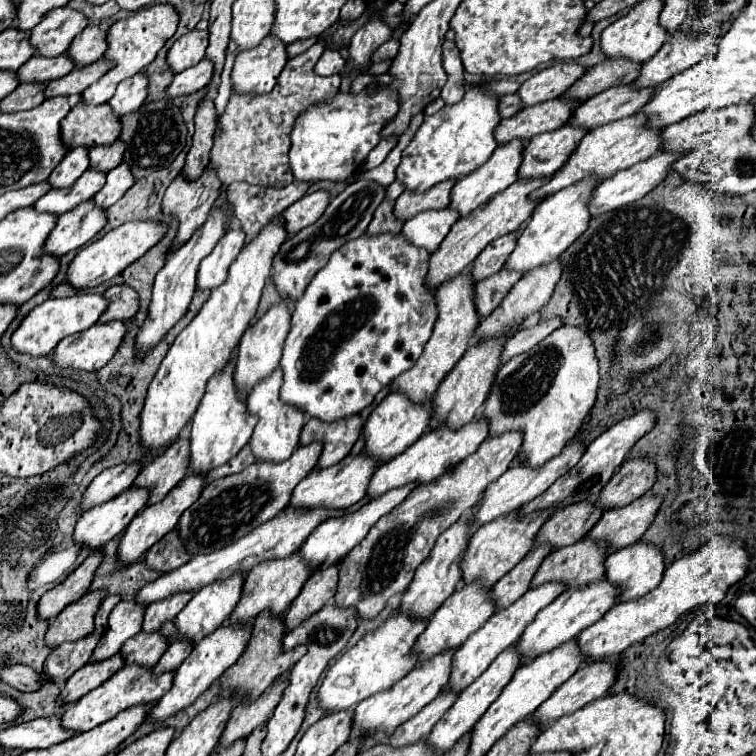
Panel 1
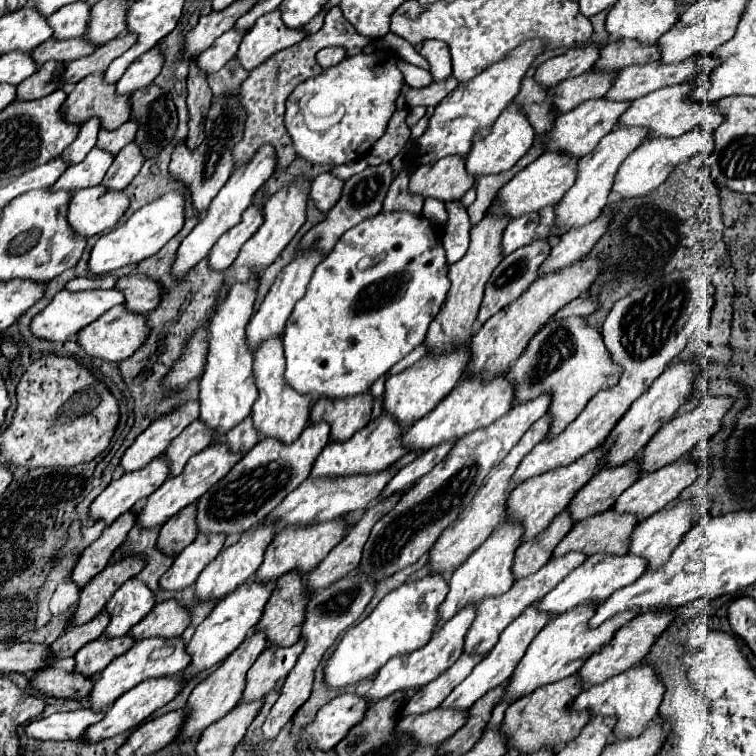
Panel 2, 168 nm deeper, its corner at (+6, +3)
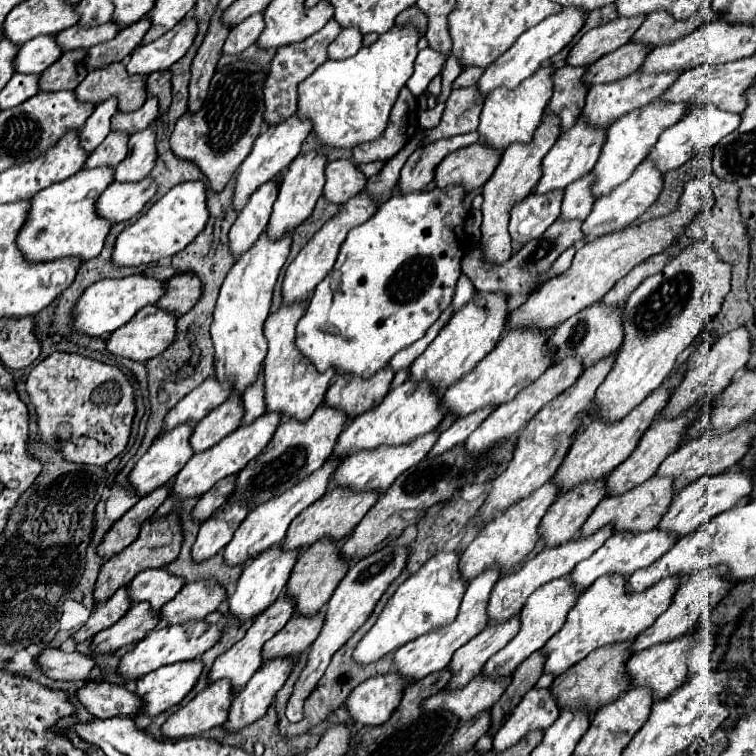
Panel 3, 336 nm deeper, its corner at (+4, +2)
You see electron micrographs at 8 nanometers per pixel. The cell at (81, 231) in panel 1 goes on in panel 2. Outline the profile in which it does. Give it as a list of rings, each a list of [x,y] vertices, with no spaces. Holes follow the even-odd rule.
[[[93,186],[75,192],[67,218],[77,234],[95,236],[113,228],[129,204],[131,198],[123,190],[113,192],[105,186]]]

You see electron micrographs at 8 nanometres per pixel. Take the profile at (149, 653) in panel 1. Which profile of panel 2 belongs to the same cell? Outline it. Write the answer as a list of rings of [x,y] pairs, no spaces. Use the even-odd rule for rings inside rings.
[[[175,598],[157,604],[137,626],[131,628],[135,640],[149,636],[181,636],[183,630],[191,624],[191,612]]]

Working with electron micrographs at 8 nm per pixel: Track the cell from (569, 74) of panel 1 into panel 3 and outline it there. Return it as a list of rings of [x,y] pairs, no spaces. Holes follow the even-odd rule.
[[[617,17],[615,21],[611,21],[603,27],[591,29],[589,33],[585,33],[581,37],[581,41],[577,45],[573,45],[571,53],[567,55],[567,65],[573,65],[573,67],[593,65],[603,55],[629,43],[631,35],[639,29],[643,19],[645,17],[629,17],[629,19]]]

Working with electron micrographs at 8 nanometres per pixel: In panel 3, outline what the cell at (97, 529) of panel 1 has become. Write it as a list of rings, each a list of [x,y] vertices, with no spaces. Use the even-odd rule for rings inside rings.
[[[179,425],[153,441],[149,451],[129,473],[129,485],[139,497],[145,497],[157,487],[163,487],[185,467],[193,455],[189,447],[191,433],[193,425]]]

